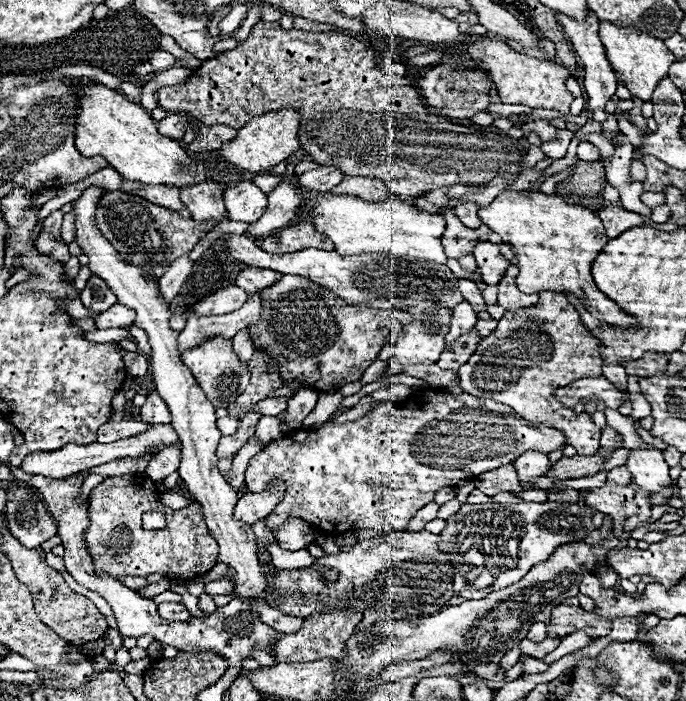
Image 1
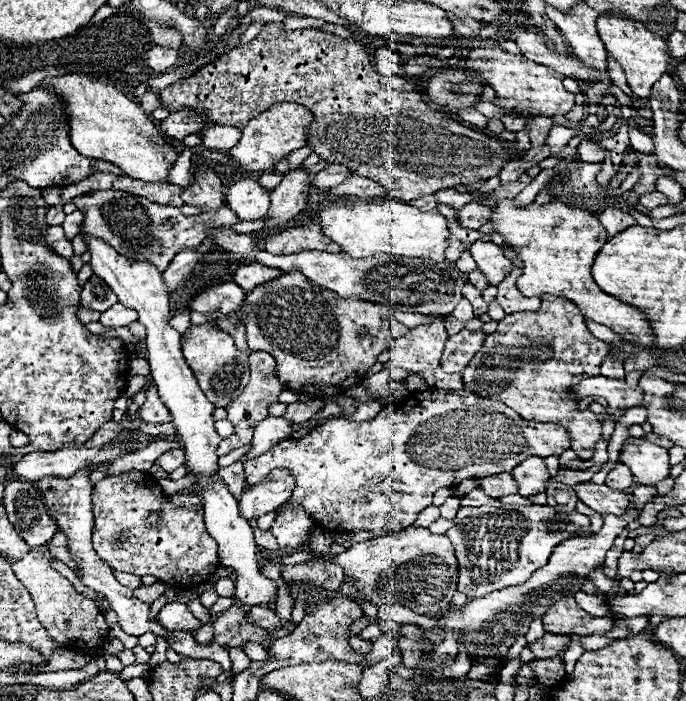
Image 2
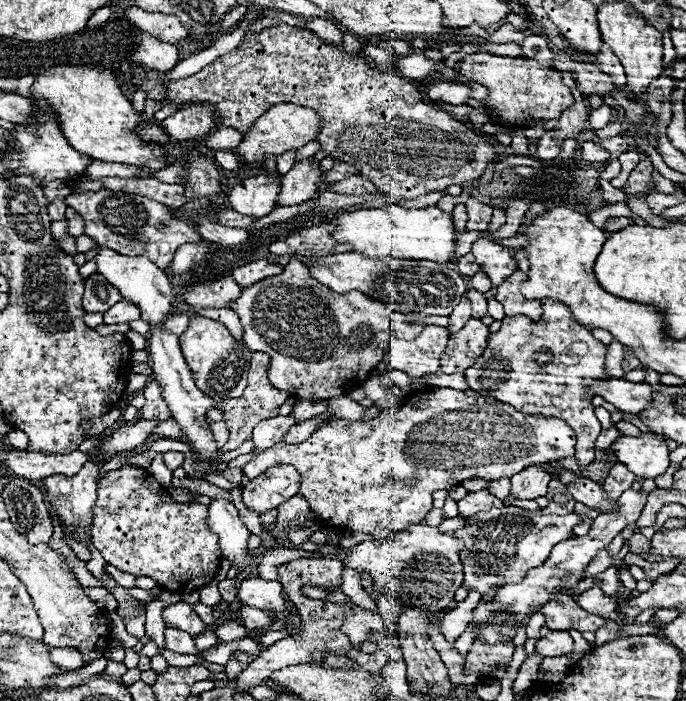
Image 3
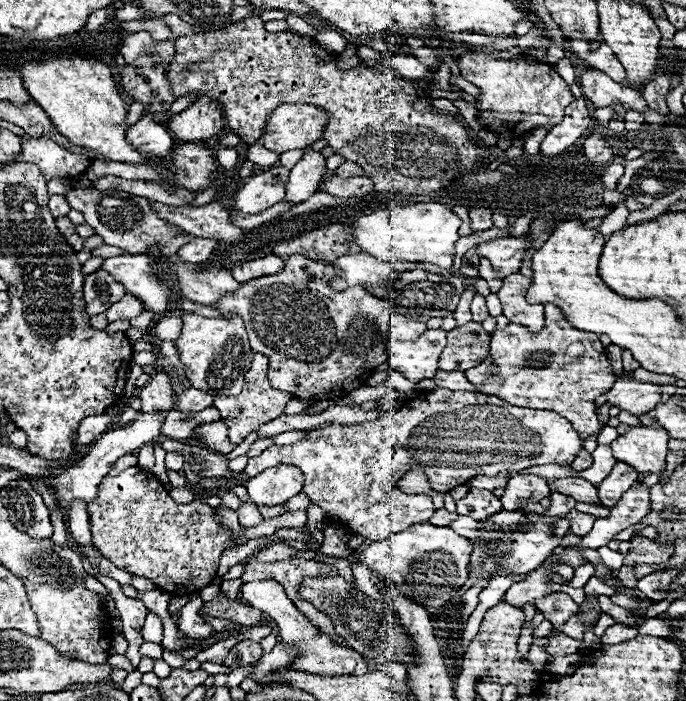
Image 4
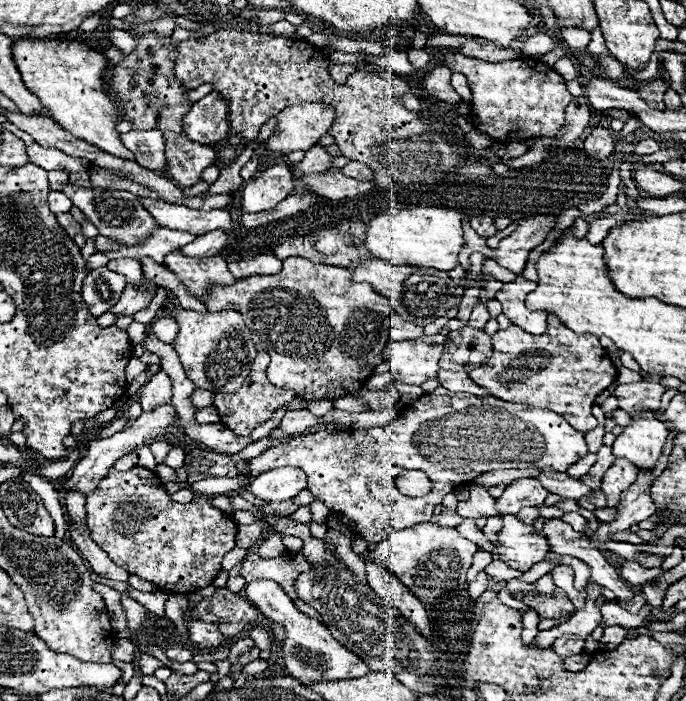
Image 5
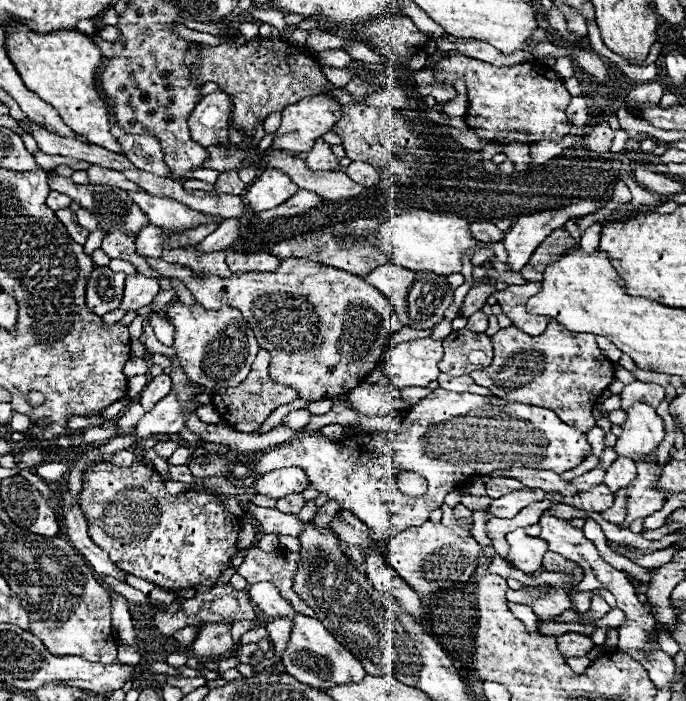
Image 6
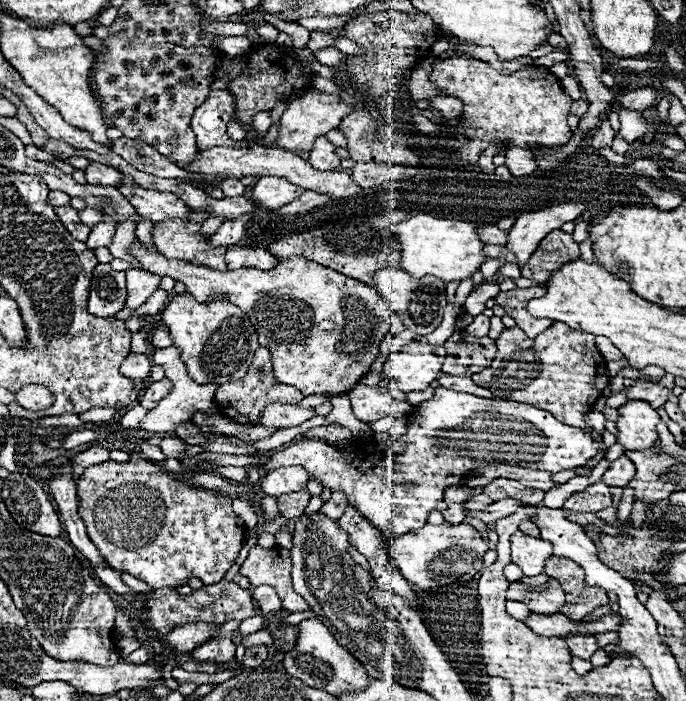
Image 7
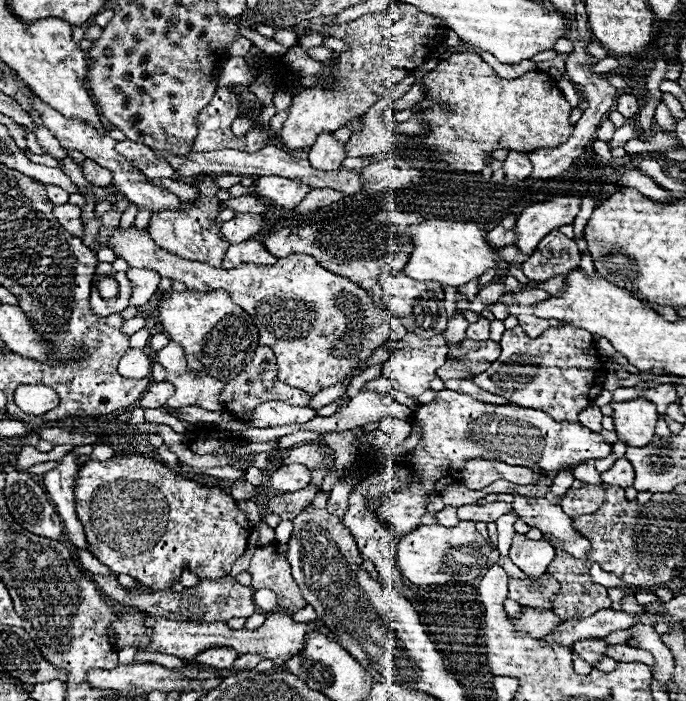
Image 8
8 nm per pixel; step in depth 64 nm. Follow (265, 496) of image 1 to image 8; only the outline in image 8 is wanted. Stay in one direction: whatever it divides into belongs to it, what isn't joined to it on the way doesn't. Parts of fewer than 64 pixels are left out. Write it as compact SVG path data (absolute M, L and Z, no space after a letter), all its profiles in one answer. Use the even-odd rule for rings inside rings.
M286 464L272 472L270 490L274 492L296 492L310 482L310 470L304 464Z

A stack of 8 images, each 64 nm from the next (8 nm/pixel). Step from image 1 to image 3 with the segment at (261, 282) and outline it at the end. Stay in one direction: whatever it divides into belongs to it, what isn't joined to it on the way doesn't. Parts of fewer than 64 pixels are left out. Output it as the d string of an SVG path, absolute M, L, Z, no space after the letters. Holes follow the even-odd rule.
M260 258L260 260L254 260L246 266L240 266L232 272L234 280L244 288L244 286L250 286L258 280L264 280L268 276L278 276L284 268L280 268L280 264L276 262L270 262L268 258Z

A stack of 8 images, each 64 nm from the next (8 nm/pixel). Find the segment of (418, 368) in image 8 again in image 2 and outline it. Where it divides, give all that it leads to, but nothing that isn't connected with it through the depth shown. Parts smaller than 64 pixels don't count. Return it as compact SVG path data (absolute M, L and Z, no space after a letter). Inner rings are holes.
M444 318L412 328L408 336L394 340L390 348L390 364L404 368L410 374L438 368L446 340Z

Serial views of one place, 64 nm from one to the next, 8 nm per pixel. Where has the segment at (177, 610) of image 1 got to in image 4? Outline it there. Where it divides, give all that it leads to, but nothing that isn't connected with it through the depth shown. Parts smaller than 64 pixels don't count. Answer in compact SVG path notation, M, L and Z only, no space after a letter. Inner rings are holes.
M194 594L188 604L180 610L180 622L178 622L178 628L190 638L190 640L196 640L196 642L206 642L210 638L214 638L214 628L198 616L198 610L202 608L202 598L198 594Z

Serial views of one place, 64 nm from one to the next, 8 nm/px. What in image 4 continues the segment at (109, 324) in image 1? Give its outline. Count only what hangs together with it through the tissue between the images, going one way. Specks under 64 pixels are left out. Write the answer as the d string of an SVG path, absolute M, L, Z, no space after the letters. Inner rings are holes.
M124 294L122 300L118 300L114 306L108 308L106 318L110 322L114 322L114 320L132 320L142 312L144 312L142 300L138 300L134 294Z

